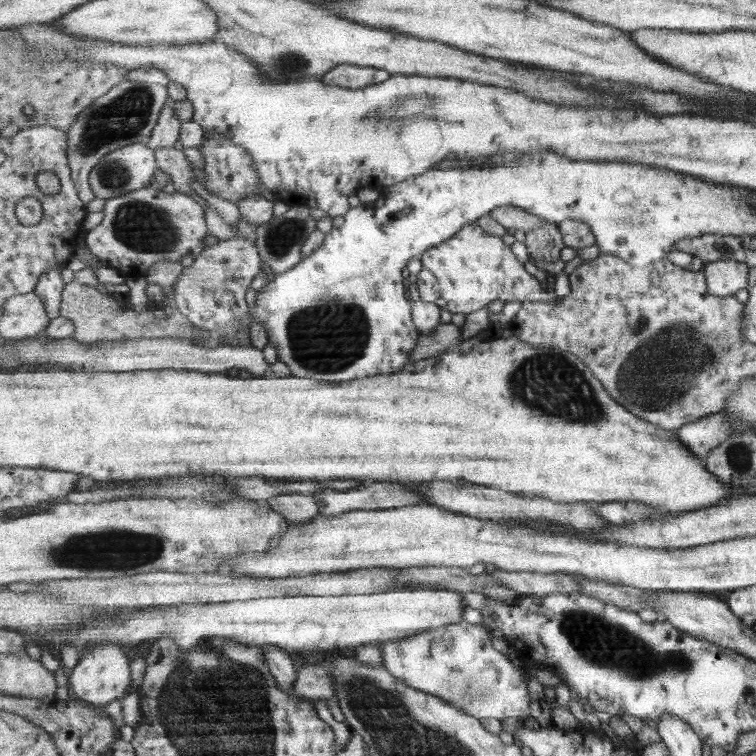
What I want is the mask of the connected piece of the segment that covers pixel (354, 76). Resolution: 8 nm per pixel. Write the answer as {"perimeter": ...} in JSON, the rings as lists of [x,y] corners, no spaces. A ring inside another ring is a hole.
{"perimeter":[[[343,64],[336,67],[333,72],[327,73],[325,84],[339,84],[347,88],[365,88],[369,84],[381,84],[391,78],[389,72],[377,70],[377,68],[359,67],[355,64]]]}

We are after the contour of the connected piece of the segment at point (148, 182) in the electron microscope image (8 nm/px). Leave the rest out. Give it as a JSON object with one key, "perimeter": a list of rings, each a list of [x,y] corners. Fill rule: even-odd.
{"perimeter":[[[135,143],[123,146],[107,154],[93,168],[90,185],[97,198],[105,201],[123,196],[129,191],[136,191],[154,185],[155,172],[159,169],[156,152],[146,143]]]}

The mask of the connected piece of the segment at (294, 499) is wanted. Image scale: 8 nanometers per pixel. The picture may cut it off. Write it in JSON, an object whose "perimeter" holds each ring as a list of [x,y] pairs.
{"perimeter":[[[299,493],[284,494],[270,500],[276,512],[287,518],[291,524],[309,522],[320,515],[320,506],[313,495]]]}

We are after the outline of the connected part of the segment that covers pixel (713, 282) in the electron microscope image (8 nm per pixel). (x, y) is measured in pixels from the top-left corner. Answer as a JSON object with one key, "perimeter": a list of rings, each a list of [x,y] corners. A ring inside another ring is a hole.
{"perimeter":[[[734,260],[711,262],[705,265],[703,271],[709,290],[715,296],[732,297],[747,288],[749,266],[745,263]]]}

